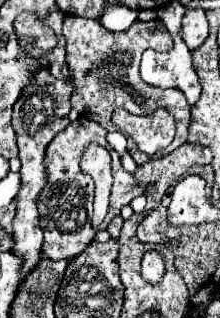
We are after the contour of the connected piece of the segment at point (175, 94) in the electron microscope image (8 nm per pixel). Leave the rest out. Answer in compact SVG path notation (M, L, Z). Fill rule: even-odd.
M67 16L63 20L63 36L67 42L67 66L69 66L69 84L73 86L71 92L71 108L77 110L81 116L87 116L89 120L95 120L97 124L103 124L103 128L111 130L111 112L115 108L125 108L129 112L153 112L155 108L167 108L177 122L177 136L171 142L171 146L167 146L167 150L157 152L155 156L147 156L139 152L139 158L133 158L137 164L147 162L149 158L161 158L169 152L173 152L177 146L187 142L187 124L189 124L189 104L183 96L183 92L173 90L173 88L158 88L145 84L141 80L139 74L139 66L143 50L153 48L159 52L167 52L171 50L171 36L167 32L167 28L163 26L163 22L157 20L149 20L149 22L141 22L137 20L129 30L125 32L109 32L107 28L103 28L99 24L99 20L87 20L87 18L79 18L79 16ZM119 54L131 54L131 62L125 66L123 62L119 62ZM127 86L135 88L137 92L141 92L143 102L135 104L135 98L129 94L131 90L127 90Z

